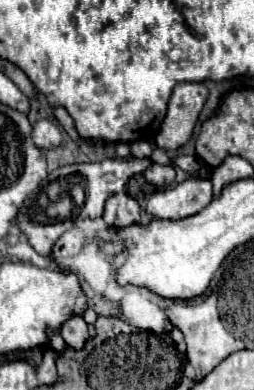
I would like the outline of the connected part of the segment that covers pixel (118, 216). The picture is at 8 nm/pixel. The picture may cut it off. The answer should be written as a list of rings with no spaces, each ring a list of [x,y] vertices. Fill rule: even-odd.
[[[116,193],[106,201],[102,219],[114,229],[136,225],[140,221],[140,205],[130,195]]]

